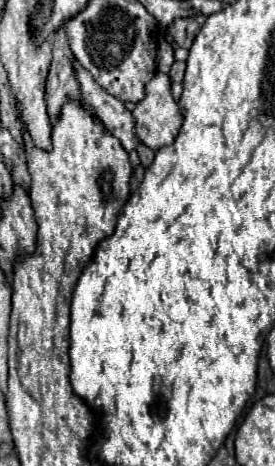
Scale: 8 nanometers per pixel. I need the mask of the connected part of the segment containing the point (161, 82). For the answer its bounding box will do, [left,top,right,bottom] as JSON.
[133,72,181,150]

